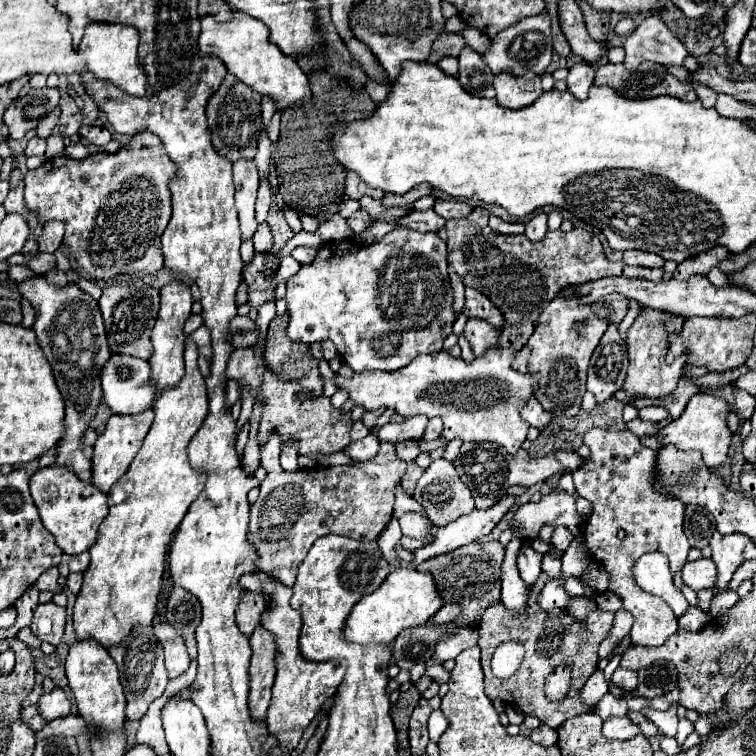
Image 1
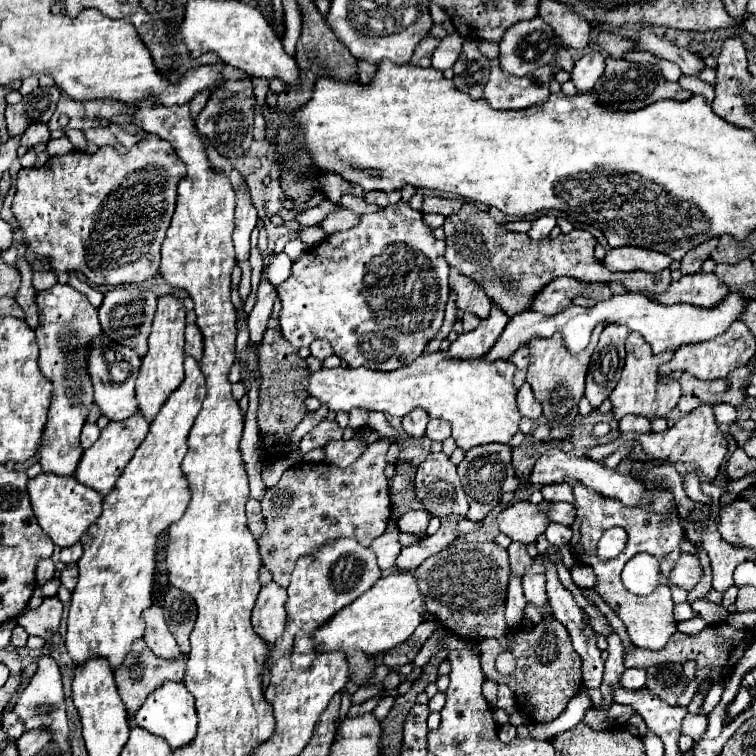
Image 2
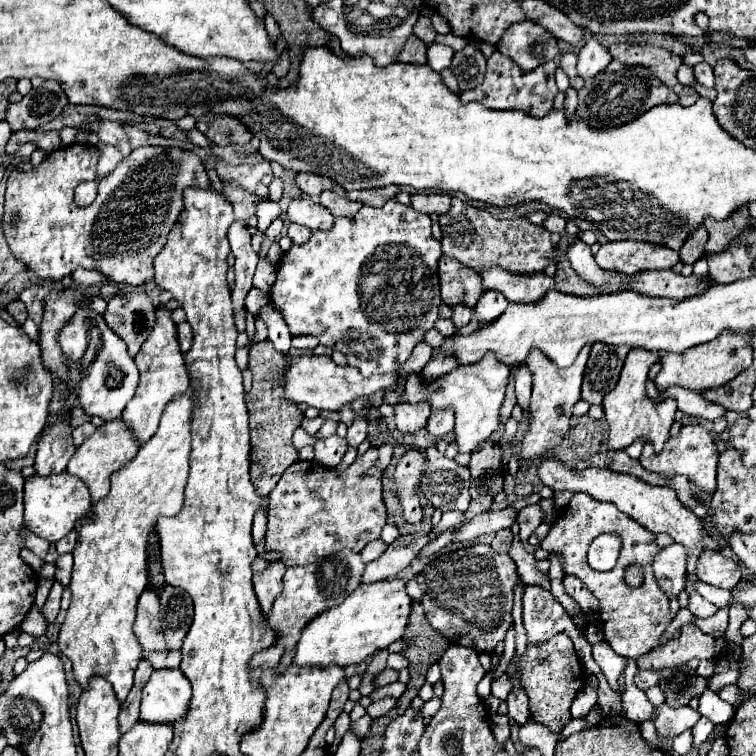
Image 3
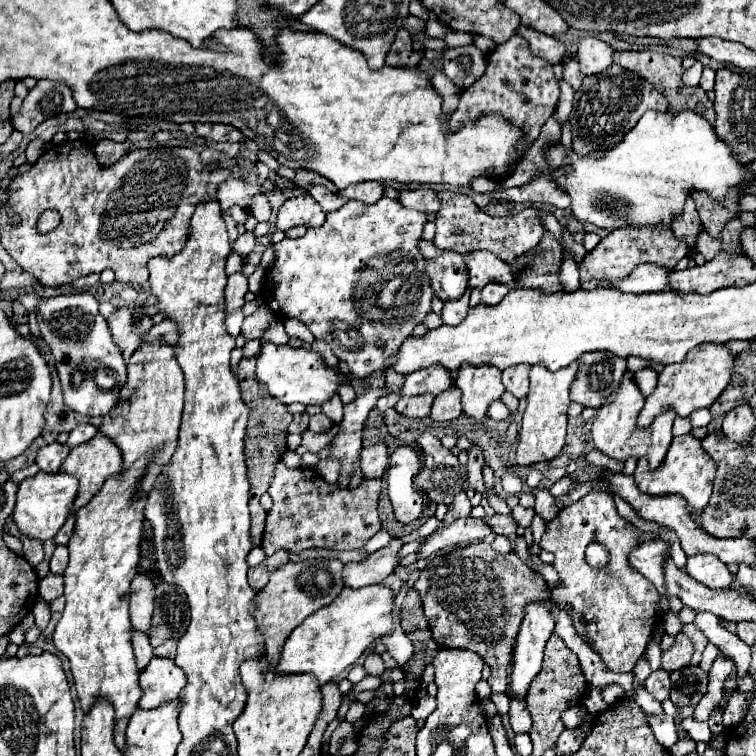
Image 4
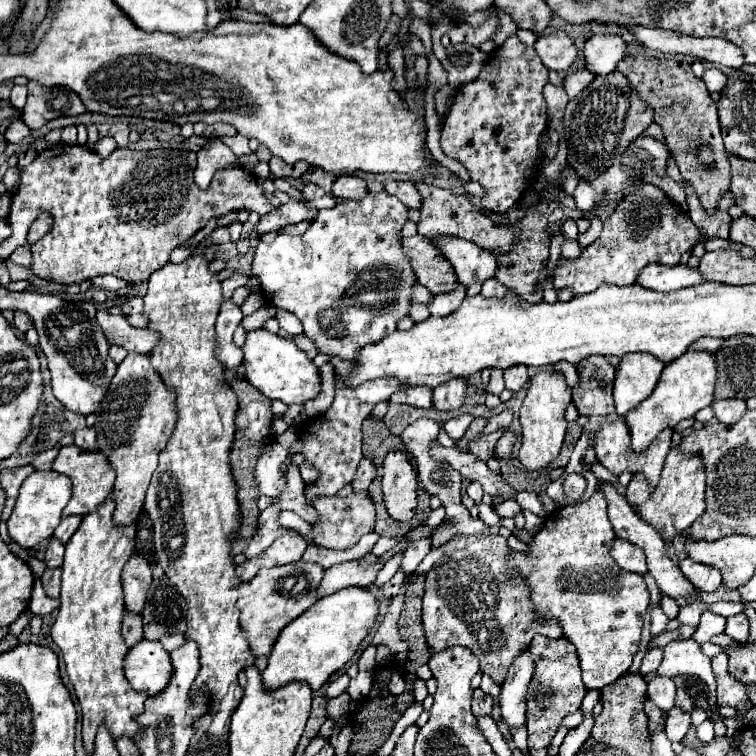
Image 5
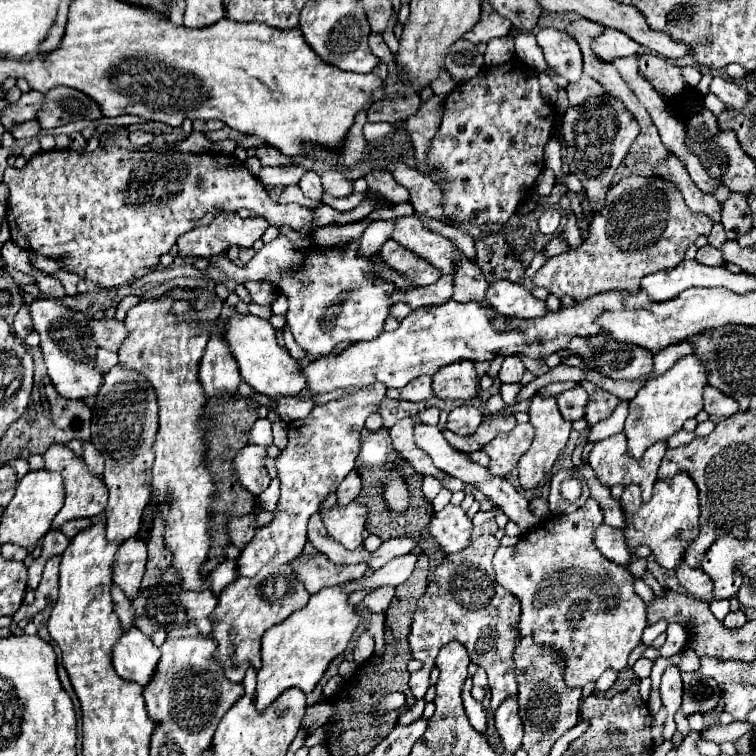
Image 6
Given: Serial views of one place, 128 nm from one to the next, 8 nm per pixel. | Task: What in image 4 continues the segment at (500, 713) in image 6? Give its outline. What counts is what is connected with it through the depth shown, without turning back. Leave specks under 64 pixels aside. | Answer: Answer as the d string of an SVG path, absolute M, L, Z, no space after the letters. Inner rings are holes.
M530 600L526 604L524 620L520 624L520 632L514 648L514 672L512 684L516 698L524 698L528 684L542 668L544 646L556 626L556 618L544 606L544 600Z

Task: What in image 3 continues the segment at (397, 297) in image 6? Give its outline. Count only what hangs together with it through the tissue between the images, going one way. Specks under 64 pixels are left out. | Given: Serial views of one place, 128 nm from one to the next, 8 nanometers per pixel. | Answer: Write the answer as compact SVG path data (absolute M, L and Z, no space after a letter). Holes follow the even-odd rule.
M452 308L452 310L454 310L452 320L454 320L456 328L462 328L472 320L472 310L468 310L468 308Z

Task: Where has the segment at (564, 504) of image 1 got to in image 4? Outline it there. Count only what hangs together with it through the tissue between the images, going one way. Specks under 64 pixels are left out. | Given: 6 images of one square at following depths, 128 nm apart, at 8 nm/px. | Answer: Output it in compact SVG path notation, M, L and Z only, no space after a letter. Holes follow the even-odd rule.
M486 518L456 520L450 526L436 530L418 552L420 552L420 558L426 558L434 552L444 550L444 546L460 546L460 544L466 544L466 542L474 542L474 540L488 536L490 532L492 532L492 528L486 522Z

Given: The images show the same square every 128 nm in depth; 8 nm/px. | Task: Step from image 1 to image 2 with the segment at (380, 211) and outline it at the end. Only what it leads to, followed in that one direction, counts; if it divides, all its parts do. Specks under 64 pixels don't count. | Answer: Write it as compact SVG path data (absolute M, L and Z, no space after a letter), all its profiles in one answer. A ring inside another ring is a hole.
M352 194L342 196L342 200L340 200L338 204L344 206L344 208L348 208L348 210L352 210L352 212L356 212L356 214L370 214L370 212L372 212L370 204L368 204L364 198L358 198L358 196L352 196Z

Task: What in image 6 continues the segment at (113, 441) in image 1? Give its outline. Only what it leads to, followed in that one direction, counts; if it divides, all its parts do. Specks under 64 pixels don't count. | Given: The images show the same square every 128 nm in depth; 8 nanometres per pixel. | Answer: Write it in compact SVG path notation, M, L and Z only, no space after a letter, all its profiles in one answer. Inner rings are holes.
M54 444L48 448L48 452L44 454L44 462L46 462L46 470L48 472L58 472L64 476L64 486L66 486L66 502L62 506L62 510L56 514L54 518L54 526L52 528L60 528L64 522L74 520L74 518L92 518L98 516L100 512L104 512L106 502L108 502L108 488L106 484L86 466L82 456L76 456L68 446L62 444Z

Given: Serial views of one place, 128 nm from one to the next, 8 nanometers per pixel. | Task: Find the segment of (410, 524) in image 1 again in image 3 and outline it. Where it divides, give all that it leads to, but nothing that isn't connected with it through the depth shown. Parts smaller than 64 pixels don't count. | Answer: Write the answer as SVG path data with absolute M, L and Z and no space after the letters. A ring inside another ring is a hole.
M410 450L400 458L394 472L396 492L400 496L404 518L408 524L418 524L424 516L420 500L418 500L418 486L420 486L420 476L424 474L424 464L426 464L424 452Z

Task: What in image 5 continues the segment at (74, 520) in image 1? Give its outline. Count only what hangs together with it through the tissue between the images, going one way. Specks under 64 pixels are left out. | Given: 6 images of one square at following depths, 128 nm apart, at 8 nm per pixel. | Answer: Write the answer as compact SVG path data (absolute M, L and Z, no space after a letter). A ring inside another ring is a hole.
M54 470L50 472L32 472L20 486L20 494L16 500L16 506L12 510L12 516L8 520L8 534L10 538L20 544L22 548L30 550L30 546L38 546L42 540L52 538L56 526L60 524L62 510L68 504L72 496L72 482L64 474L56 474Z

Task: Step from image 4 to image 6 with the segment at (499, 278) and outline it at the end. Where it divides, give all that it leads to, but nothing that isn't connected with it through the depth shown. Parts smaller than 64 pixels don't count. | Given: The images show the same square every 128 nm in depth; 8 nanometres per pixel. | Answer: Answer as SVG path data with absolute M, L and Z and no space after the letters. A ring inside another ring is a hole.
M416 216L392 220L396 224L392 240L410 248L410 252L418 252L424 260L434 264L444 274L456 274L456 262L466 254L448 238L426 228Z

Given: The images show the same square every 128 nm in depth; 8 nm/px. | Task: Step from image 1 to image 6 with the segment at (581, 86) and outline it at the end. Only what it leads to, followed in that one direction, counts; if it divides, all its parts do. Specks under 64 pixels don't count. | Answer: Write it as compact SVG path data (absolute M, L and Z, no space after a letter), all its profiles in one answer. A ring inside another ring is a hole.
M604 28L604 32L592 42L592 52L602 62L614 62L616 58L626 58L638 54L640 44L628 40L628 36L616 32L614 28Z

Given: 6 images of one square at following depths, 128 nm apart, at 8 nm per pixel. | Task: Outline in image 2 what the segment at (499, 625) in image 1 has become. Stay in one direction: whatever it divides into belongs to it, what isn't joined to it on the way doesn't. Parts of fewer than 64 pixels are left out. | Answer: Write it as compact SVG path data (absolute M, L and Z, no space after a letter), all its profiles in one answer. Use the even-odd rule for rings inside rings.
M556 618L542 620L534 628L518 626L512 638L502 636L480 640L478 648L486 680L506 684L516 694L518 710L522 710L526 716L532 716L536 722L544 724L558 718L564 712L568 700L582 688L582 660L572 648L568 630ZM500 646L508 646L508 650L518 656L518 666L510 676L502 676L494 668L494 660L500 654Z

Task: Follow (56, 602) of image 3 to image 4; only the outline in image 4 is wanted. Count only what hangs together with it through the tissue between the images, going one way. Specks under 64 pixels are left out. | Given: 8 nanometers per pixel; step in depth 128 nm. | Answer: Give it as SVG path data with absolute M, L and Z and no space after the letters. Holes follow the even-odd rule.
M48 574L46 578L40 580L40 596L46 602L54 602L56 598L60 598L64 592L64 584L62 584L62 576L56 574Z

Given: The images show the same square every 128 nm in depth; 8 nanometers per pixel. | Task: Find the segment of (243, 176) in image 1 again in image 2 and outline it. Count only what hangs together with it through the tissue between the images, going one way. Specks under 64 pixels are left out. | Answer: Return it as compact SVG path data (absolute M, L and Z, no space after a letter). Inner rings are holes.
M242 180L242 186L236 190L236 228L234 228L234 248L238 262L246 260L250 254L250 234L256 228L256 224L258 214L248 194L246 180Z

